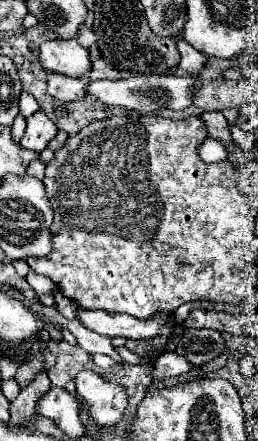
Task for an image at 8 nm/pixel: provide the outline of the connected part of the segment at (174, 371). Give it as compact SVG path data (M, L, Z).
M167 352L161 358L157 358L155 368L151 370L151 378L153 378L153 382L161 382L167 378L177 378L181 374L187 374L191 368L193 366L185 358L177 356L175 352Z

